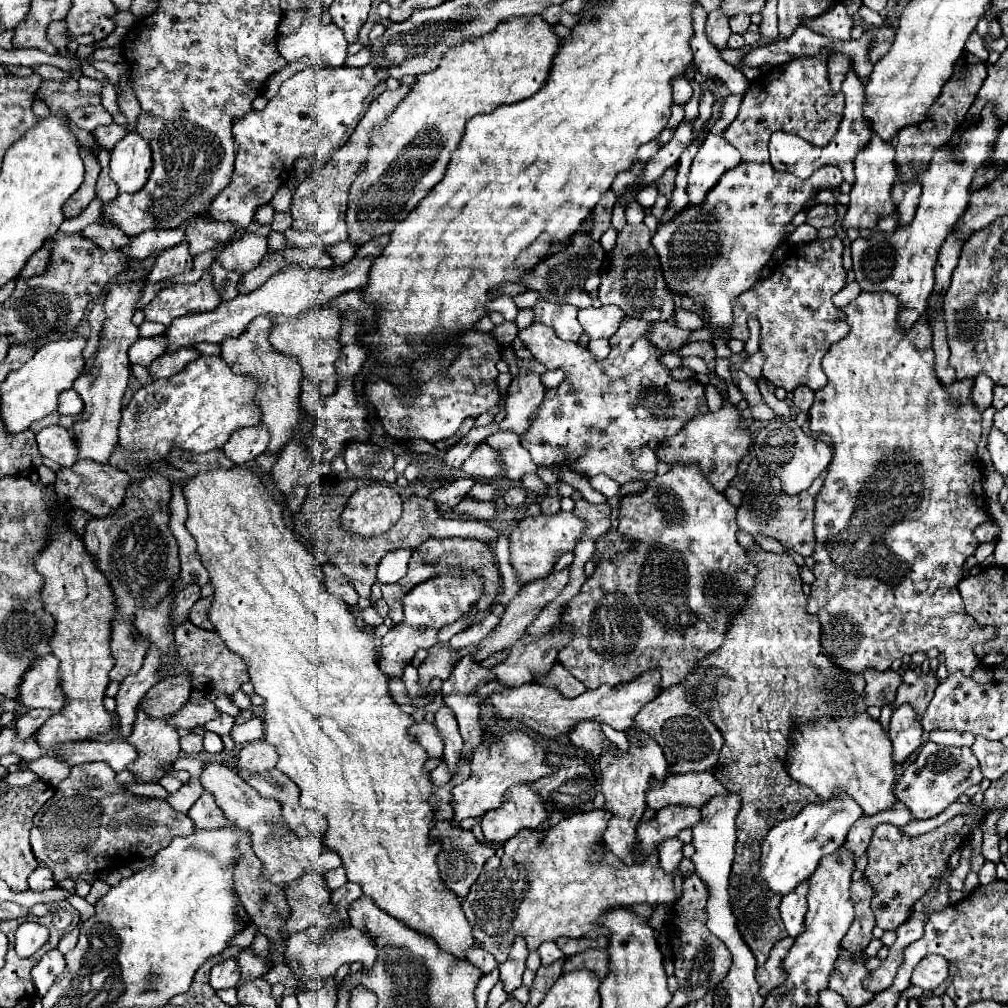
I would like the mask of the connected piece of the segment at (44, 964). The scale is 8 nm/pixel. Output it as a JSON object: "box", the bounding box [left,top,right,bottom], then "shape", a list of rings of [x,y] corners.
{"box":[33,950,65,994],"shape":[[[51,950],[43,954],[43,958],[33,968],[33,984],[39,994],[47,992],[47,988],[53,986],[59,972],[65,970],[65,958],[59,950]]]}

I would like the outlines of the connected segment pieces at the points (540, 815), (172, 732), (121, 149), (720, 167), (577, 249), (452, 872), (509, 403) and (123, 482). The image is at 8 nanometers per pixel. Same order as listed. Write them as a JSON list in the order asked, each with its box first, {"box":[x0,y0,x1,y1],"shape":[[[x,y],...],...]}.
[{"box":[481,782,549,842],"shape":[[[525,782],[525,784],[519,784],[519,786],[511,786],[507,790],[503,806],[489,810],[483,816],[481,828],[483,828],[483,834],[489,842],[505,842],[505,840],[513,838],[523,828],[545,828],[547,822],[549,822],[549,814],[543,808],[543,800],[539,798],[539,792],[531,790],[531,782]]]},{"box":[127,708,181,782],"shape":[[[137,708],[137,720],[127,742],[139,752],[139,758],[129,766],[139,776],[139,782],[157,782],[161,778],[159,766],[173,764],[181,752],[177,726],[171,724],[171,716],[151,718],[143,708]]]},{"box":[111,130,151,192],"shape":[[[135,130],[117,142],[111,152],[111,178],[119,192],[137,192],[151,174],[151,146]]]},{"box":[689,134,741,206],"shape":[[[707,134],[697,156],[691,164],[689,174],[689,204],[699,206],[705,200],[705,194],[719,182],[719,178],[729,170],[739,166],[741,154],[731,146],[723,134]]]},{"box":[523,234,605,308],"shape":[[[575,234],[571,238],[569,246],[563,252],[553,254],[547,260],[539,262],[535,266],[535,270],[527,278],[523,278],[523,284],[529,290],[541,292],[541,296],[545,300],[549,300],[549,302],[573,304],[573,306],[579,306],[579,308],[589,308],[591,306],[591,298],[585,292],[585,280],[601,270],[603,260],[605,260],[605,252],[603,252],[599,242],[595,242],[589,234],[587,236],[577,236]]]},{"box":[435,820,495,898],"shape":[[[437,820],[435,822],[435,832],[437,836],[435,838],[441,838],[441,852],[437,856],[437,864],[439,864],[439,872],[441,872],[441,878],[445,880],[447,888],[453,890],[455,894],[459,894],[461,898],[465,898],[469,894],[469,888],[471,884],[477,880],[477,876],[481,874],[481,868],[483,864],[495,856],[495,848],[489,848],[485,844],[479,844],[473,836],[471,830],[463,830],[463,828],[457,828],[457,826],[451,826],[449,822],[443,822],[443,820]]]},{"box":[501,368,545,436],"shape":[[[519,368],[517,378],[513,378],[509,386],[509,394],[505,400],[505,418],[501,420],[501,430],[513,430],[523,436],[529,428],[529,418],[535,408],[545,398],[545,386],[541,384],[541,376],[529,368]]]},{"box":[55,460,131,518],"shape":[[[77,460],[73,468],[61,470],[61,474],[55,480],[55,492],[59,498],[67,498],[73,504],[73,508],[87,510],[89,514],[103,518],[109,512],[113,512],[119,506],[119,502],[123,502],[123,492],[129,484],[131,484],[131,478],[123,468],[111,466],[111,464],[99,464],[91,460]]]}]

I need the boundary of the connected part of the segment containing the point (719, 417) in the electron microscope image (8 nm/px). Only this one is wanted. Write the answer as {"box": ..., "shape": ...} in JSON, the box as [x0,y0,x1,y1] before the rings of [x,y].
{"box":[657,398,753,492],"shape":[[[723,398],[723,406],[717,412],[707,412],[691,418],[691,422],[687,422],[683,430],[679,430],[679,434],[667,438],[665,444],[659,444],[657,456],[667,464],[699,462],[711,484],[723,492],[729,486],[729,480],[737,474],[737,466],[743,456],[751,452],[753,432],[749,426],[743,426],[743,422],[745,418],[735,408],[735,404],[731,404],[729,398]]]}

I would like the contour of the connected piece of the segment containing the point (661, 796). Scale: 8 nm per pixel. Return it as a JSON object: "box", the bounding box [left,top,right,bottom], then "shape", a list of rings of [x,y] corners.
{"box":[647,770,727,810],"shape":[[[707,770],[707,772],[687,772],[687,774],[669,774],[663,782],[655,782],[653,788],[647,790],[647,804],[653,810],[661,810],[665,806],[695,806],[701,808],[711,796],[725,796],[727,788]]]}

